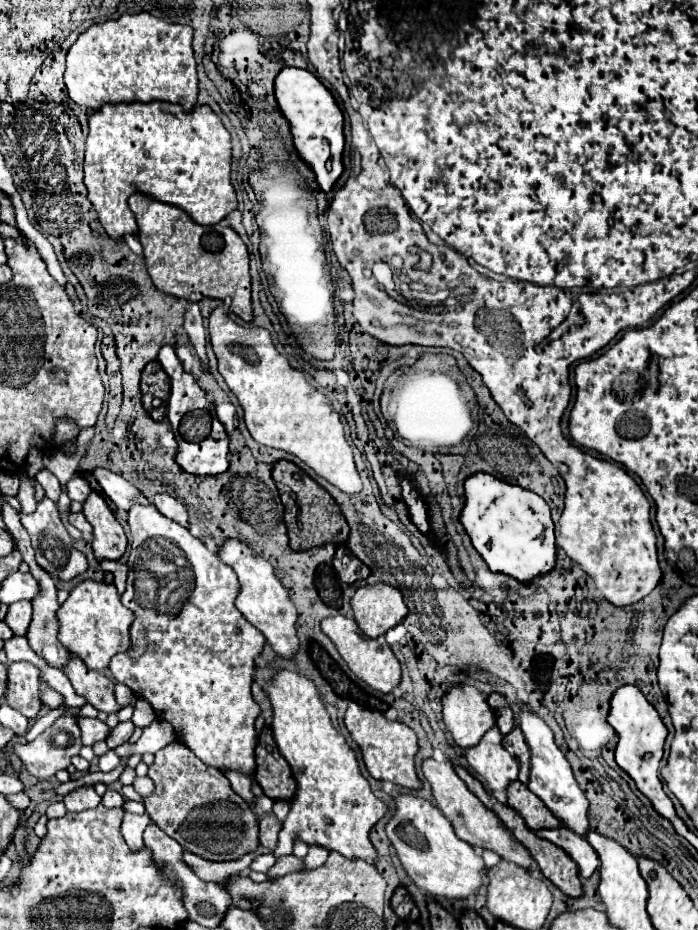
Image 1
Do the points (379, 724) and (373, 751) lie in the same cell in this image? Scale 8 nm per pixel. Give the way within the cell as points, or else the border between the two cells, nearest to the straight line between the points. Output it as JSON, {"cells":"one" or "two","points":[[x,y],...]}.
{"cells":"one","points":[[364,747]]}

